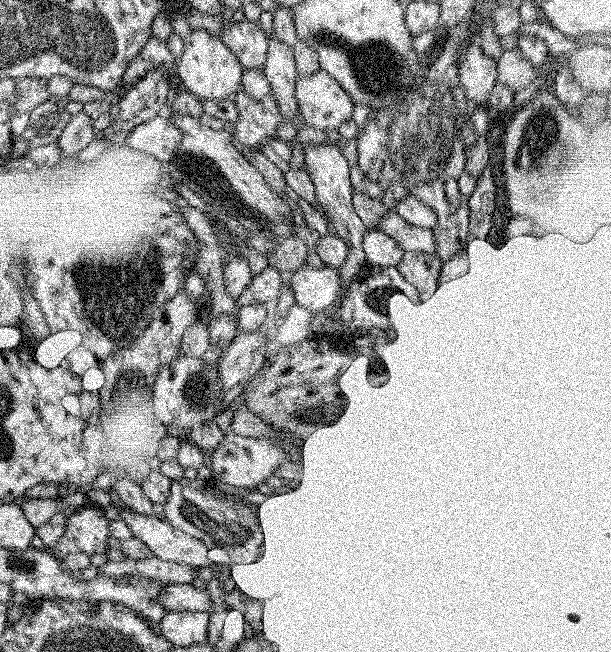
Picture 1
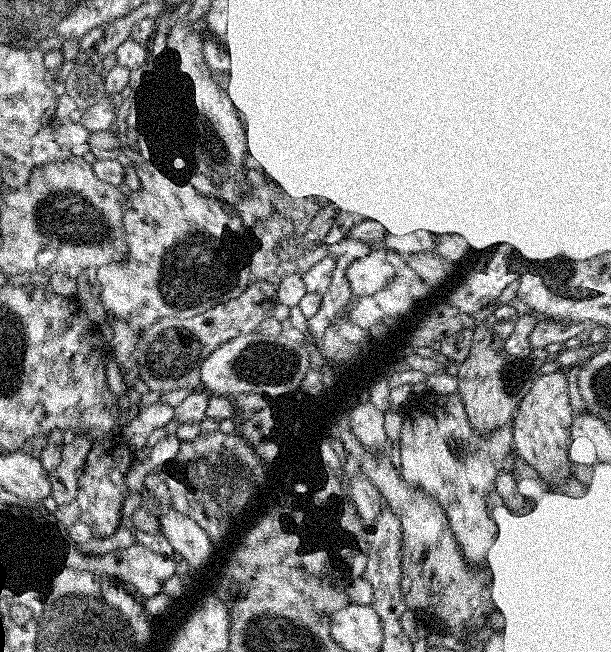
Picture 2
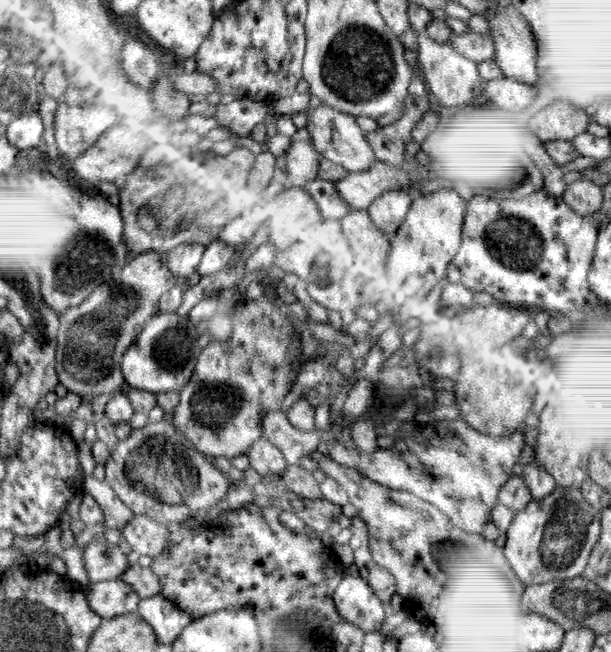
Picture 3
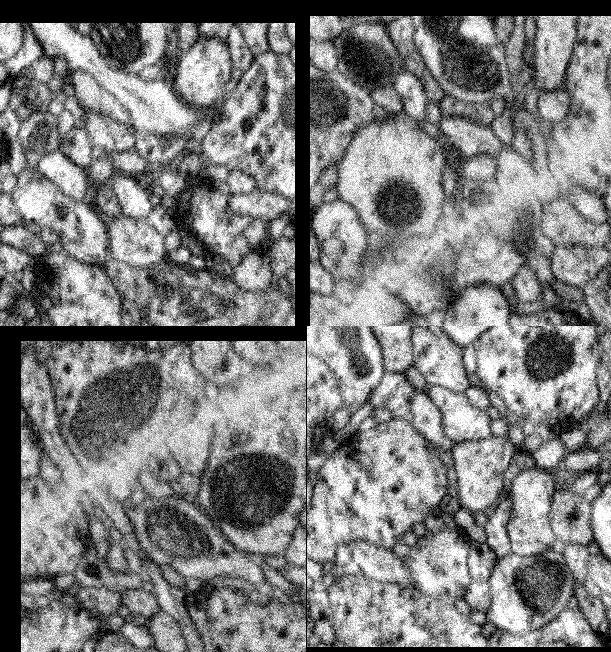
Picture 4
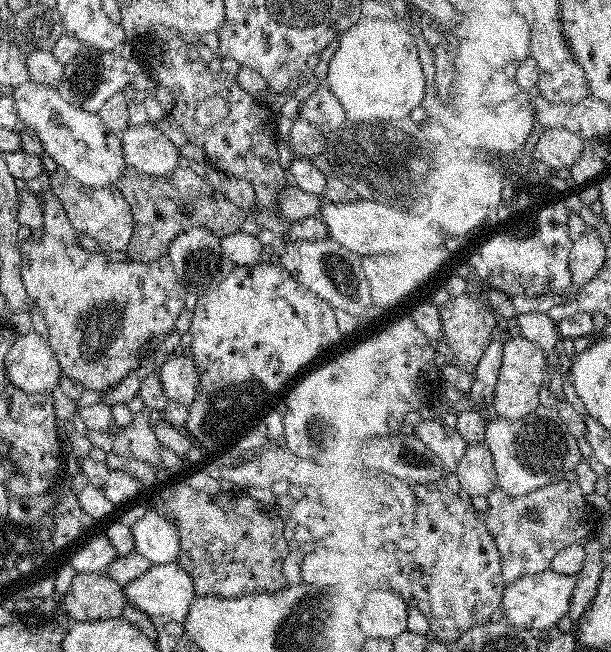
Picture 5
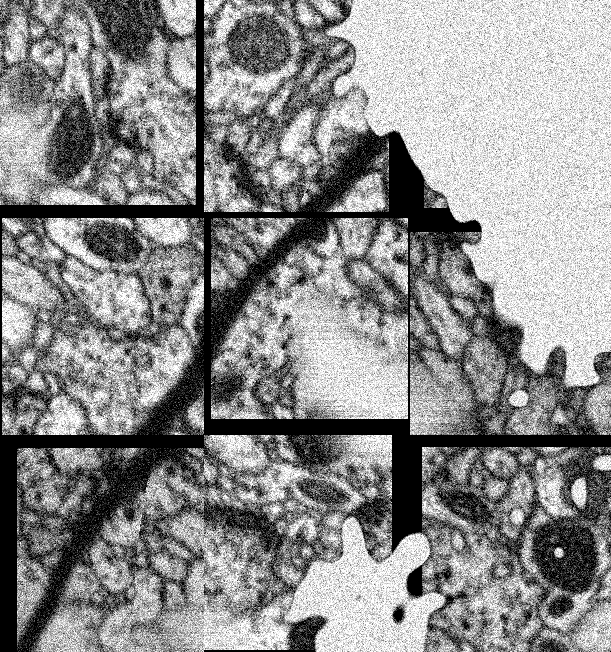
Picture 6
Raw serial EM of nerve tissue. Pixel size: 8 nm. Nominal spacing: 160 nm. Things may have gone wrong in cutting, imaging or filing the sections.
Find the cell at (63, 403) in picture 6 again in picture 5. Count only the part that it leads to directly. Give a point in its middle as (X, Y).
(32, 366)

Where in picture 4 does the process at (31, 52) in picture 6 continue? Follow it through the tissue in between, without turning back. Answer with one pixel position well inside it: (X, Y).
(110, 136)

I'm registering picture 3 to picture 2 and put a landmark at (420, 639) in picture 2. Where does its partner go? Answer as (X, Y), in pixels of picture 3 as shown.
(413, 618)

